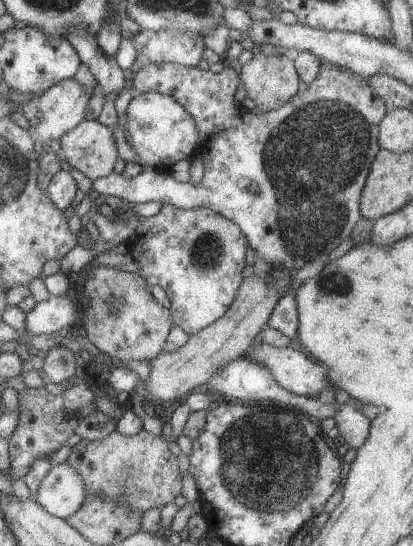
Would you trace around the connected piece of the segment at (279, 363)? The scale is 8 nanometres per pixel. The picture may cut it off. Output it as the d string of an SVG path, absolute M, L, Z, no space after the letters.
M261 341L248 348L243 356L249 361L266 367L281 389L290 391L297 396L313 397L313 395L319 394L323 388L333 389L328 383L323 364L317 363L296 344L276 348Z

